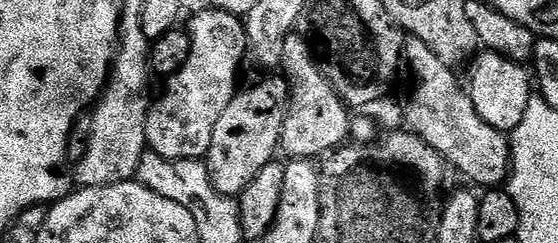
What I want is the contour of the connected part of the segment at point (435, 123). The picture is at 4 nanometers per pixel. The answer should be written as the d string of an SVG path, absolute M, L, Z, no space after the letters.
M414 37L403 40L405 71L411 74L411 92L403 103L403 119L406 130L421 137L452 168L455 167L467 179L480 183L480 188L495 189L506 184L511 169L511 144L504 132L489 125L477 113L470 94L455 80L456 72L425 45Z

